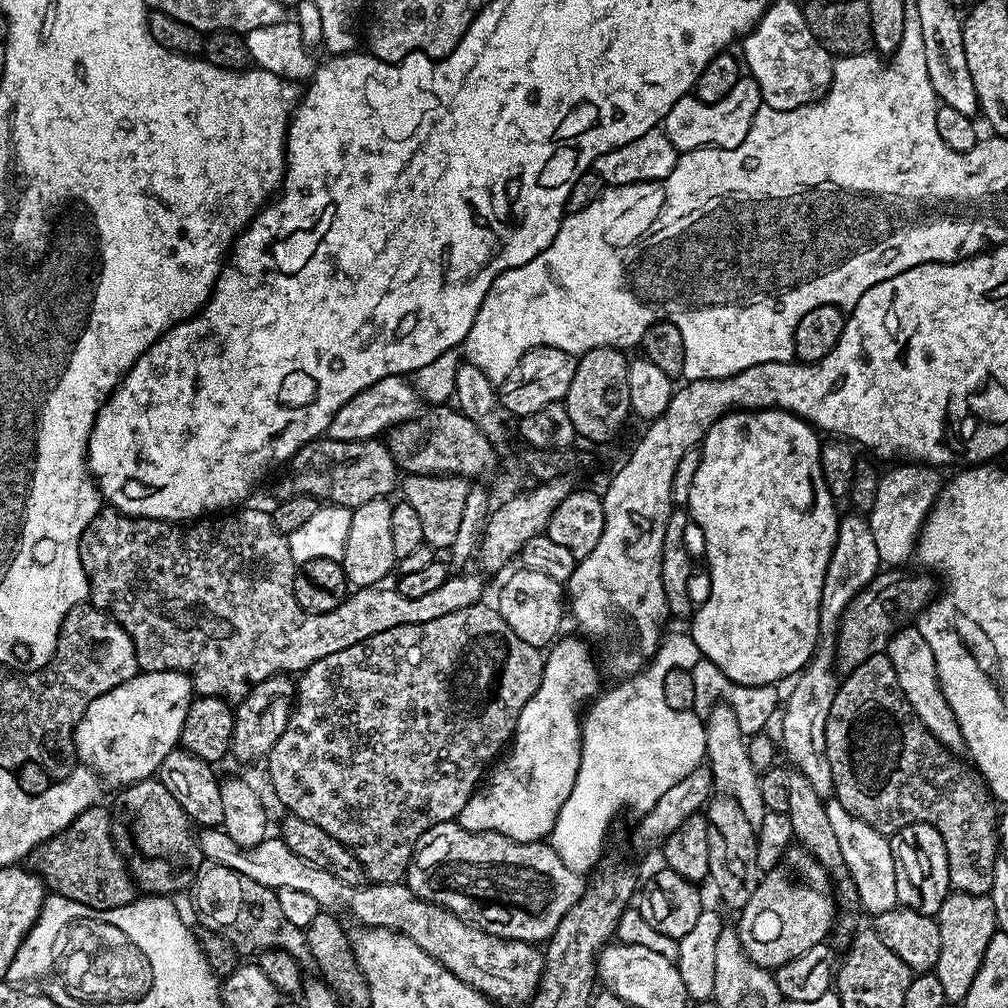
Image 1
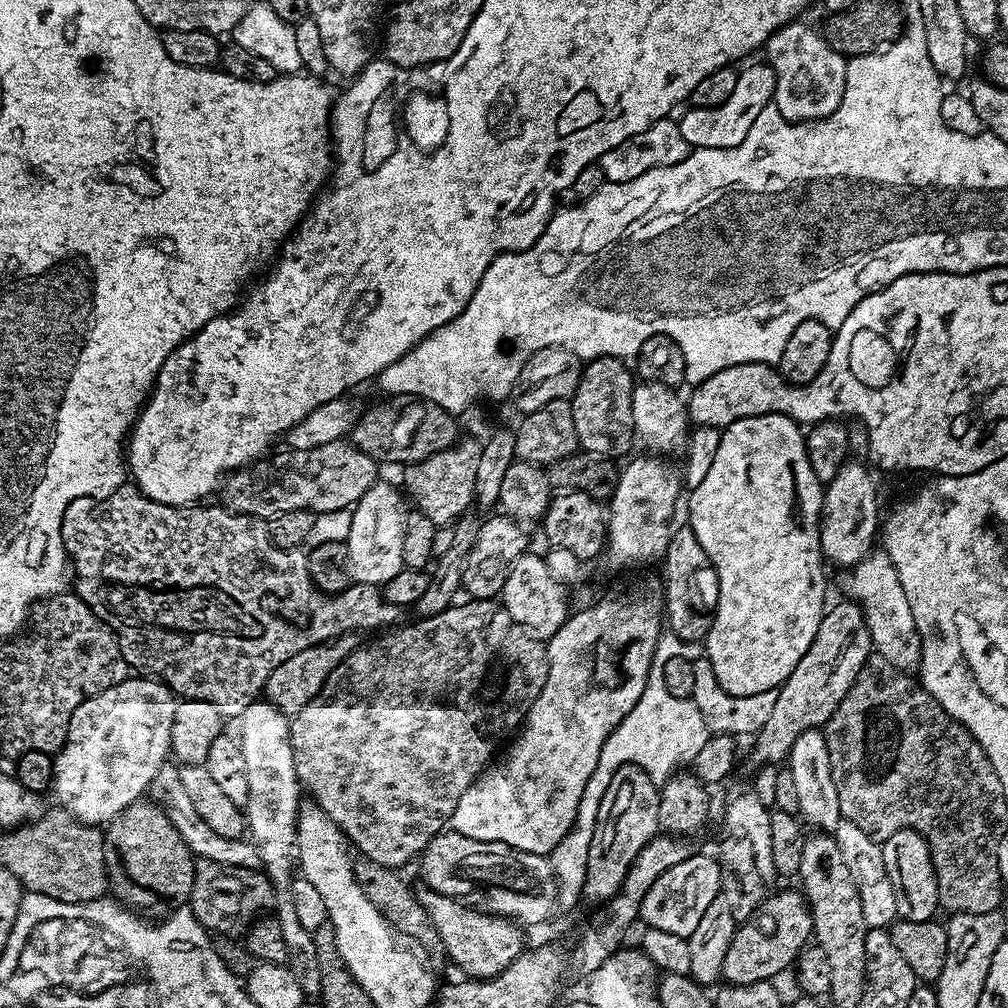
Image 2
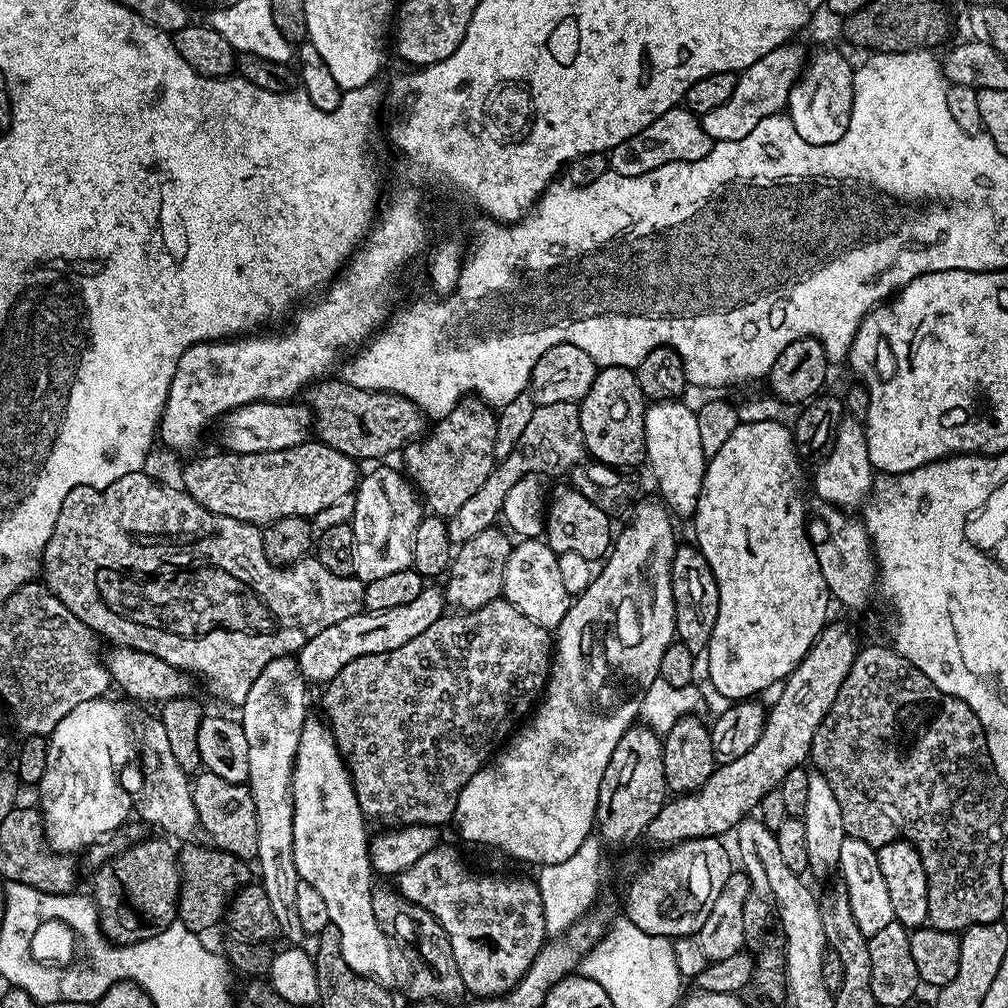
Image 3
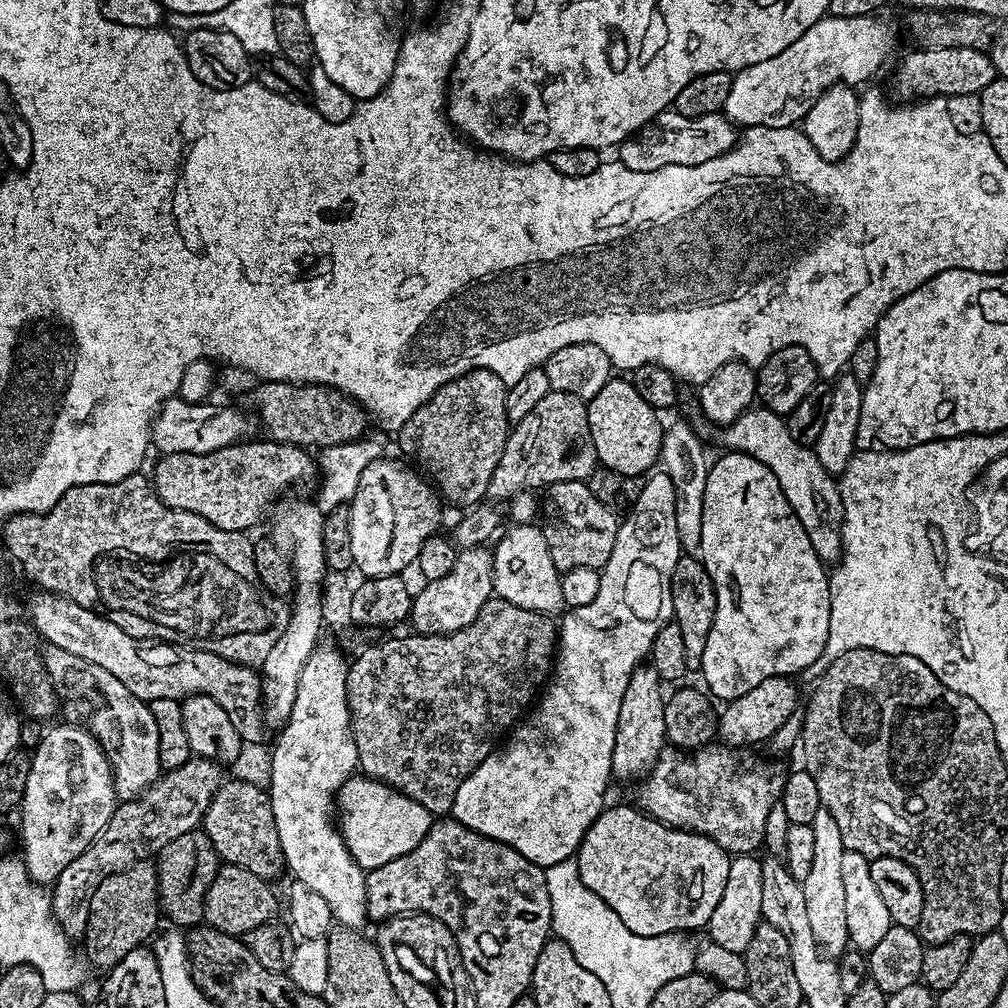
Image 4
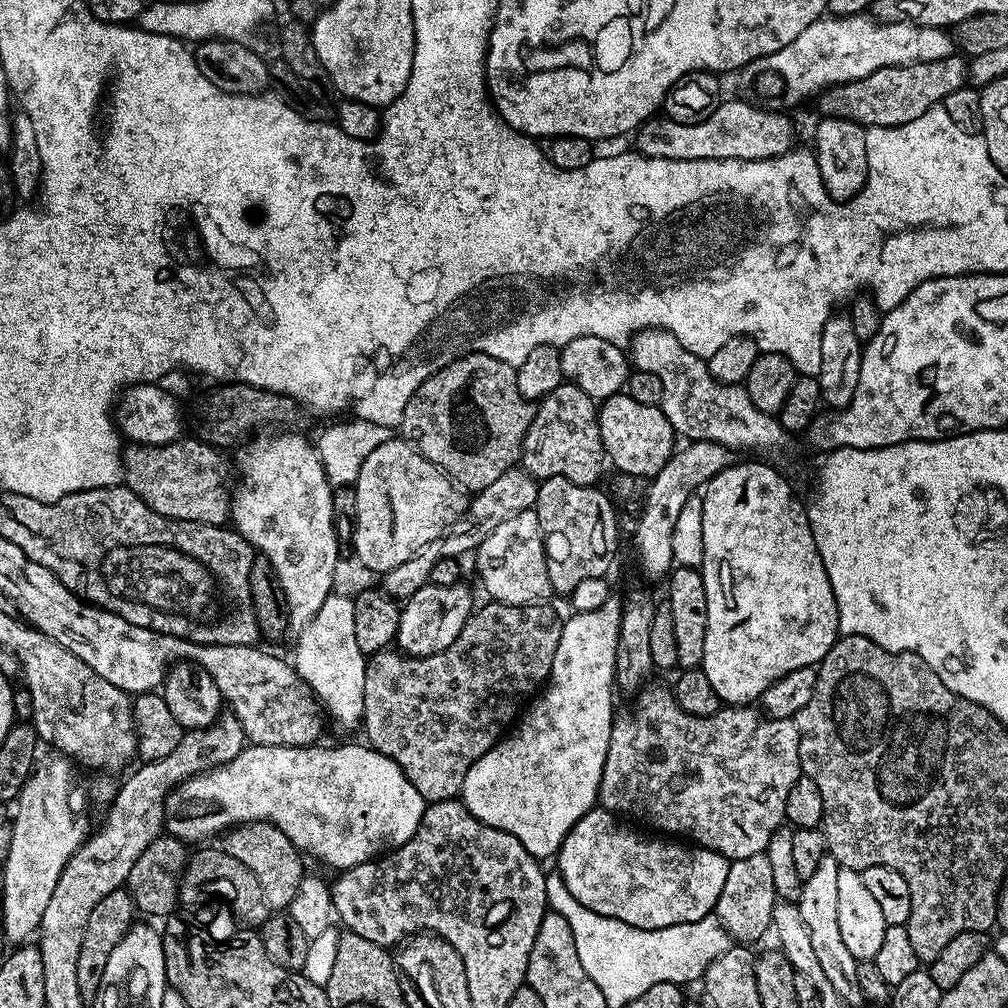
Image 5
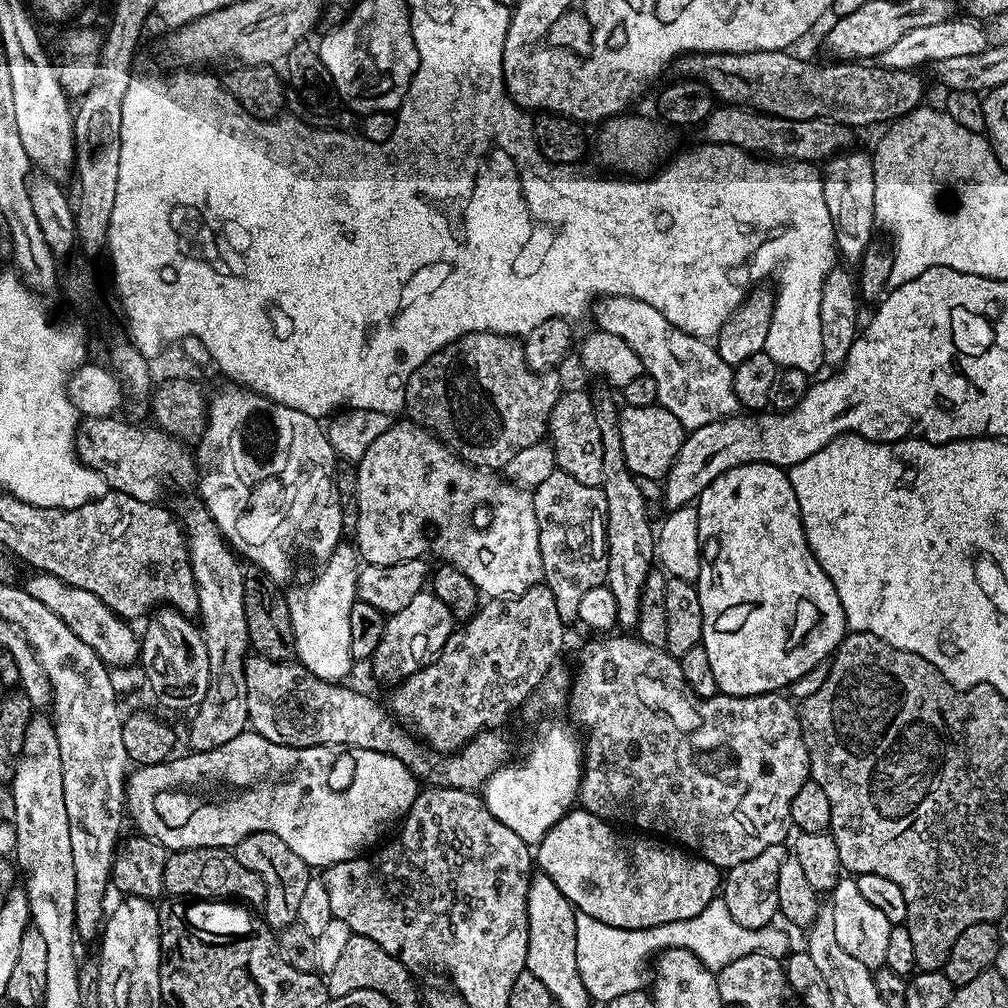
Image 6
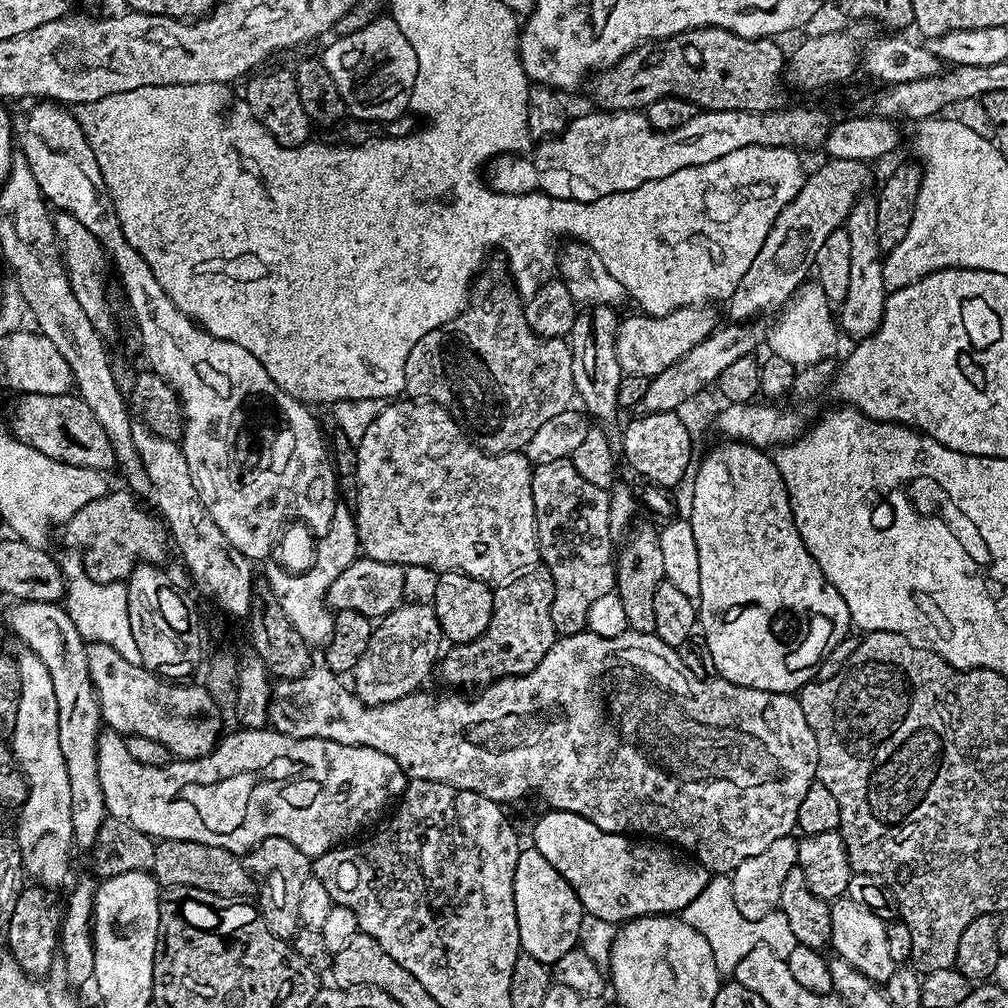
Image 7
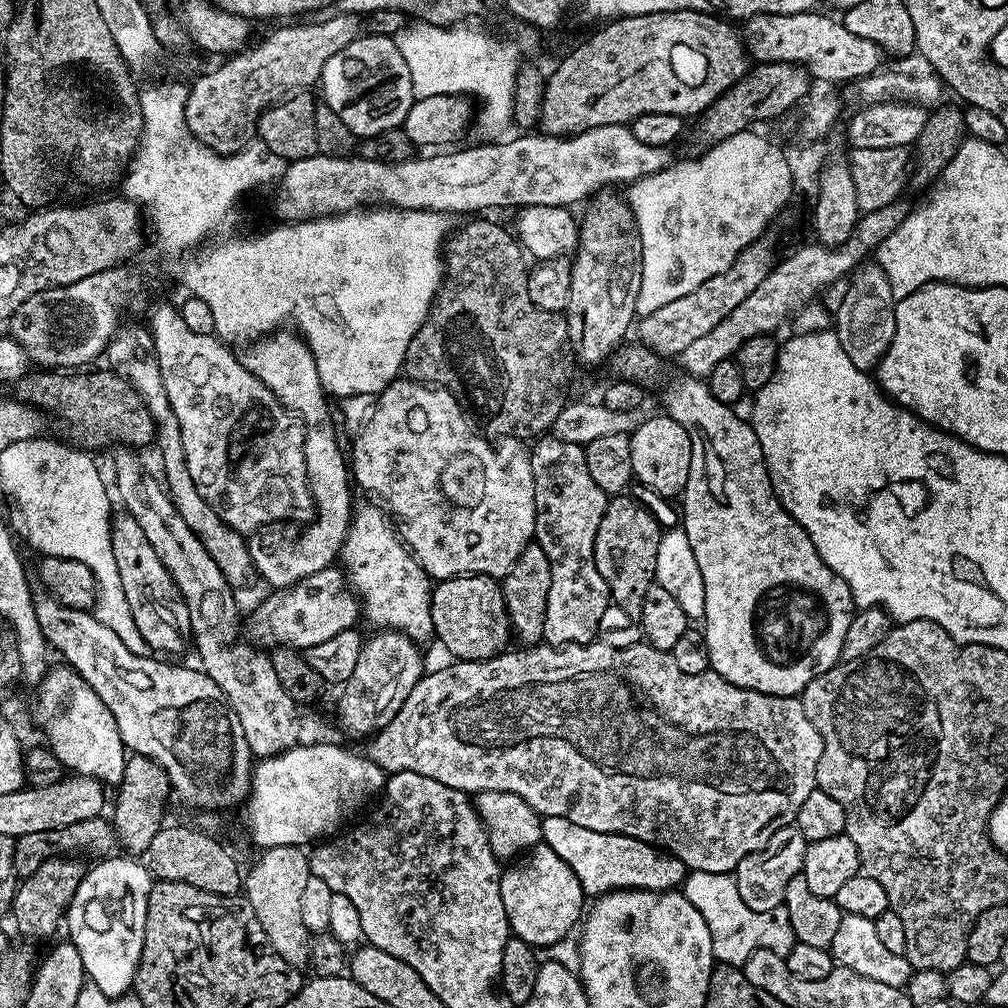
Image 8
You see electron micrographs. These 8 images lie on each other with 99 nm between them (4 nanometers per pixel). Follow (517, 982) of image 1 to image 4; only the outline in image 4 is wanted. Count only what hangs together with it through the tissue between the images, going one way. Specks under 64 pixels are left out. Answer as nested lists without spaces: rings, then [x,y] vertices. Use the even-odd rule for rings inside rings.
[[[48,646],[43,649],[42,655],[44,669],[62,701],[62,708],[72,715],[69,717],[86,722],[88,731],[107,752],[117,797],[121,801],[130,800],[151,788],[162,775],[158,758],[158,726],[154,723],[151,707],[130,694],[130,690],[126,690],[126,686],[122,686],[110,670],[94,666],[94,662],[78,658],[78,654]]]

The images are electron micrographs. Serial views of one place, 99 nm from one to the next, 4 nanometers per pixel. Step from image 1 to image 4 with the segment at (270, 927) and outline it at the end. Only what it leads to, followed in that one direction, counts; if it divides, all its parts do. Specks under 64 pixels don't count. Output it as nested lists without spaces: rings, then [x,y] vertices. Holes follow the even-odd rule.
[[[202,830],[178,834],[174,842],[166,842],[164,849],[155,857],[154,863],[163,919],[181,924],[176,926],[184,930],[197,927],[204,919],[206,890],[210,888],[210,882],[214,882],[216,870],[222,863],[210,838]]]

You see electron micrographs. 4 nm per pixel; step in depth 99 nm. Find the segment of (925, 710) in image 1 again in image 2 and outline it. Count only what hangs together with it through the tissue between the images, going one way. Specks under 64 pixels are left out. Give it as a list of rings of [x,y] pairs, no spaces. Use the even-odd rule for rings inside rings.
[[[873,550],[865,560],[853,564],[843,573],[844,592],[849,601],[860,605],[864,621],[872,635],[875,655],[886,658],[898,670],[912,674],[919,669],[922,658],[922,642],[914,622],[914,610],[910,610],[908,592],[902,590],[898,570],[890,562],[887,552]]]

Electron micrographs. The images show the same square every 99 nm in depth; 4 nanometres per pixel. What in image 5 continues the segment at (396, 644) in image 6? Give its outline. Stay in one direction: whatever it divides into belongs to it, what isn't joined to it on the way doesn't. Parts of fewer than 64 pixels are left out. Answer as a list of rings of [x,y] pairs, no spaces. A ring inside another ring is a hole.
[[[429,582],[403,601],[395,639],[399,651],[409,656],[422,657],[446,650],[446,646],[458,638],[462,626],[474,611],[472,592],[466,584],[461,582],[452,586],[438,586]]]

